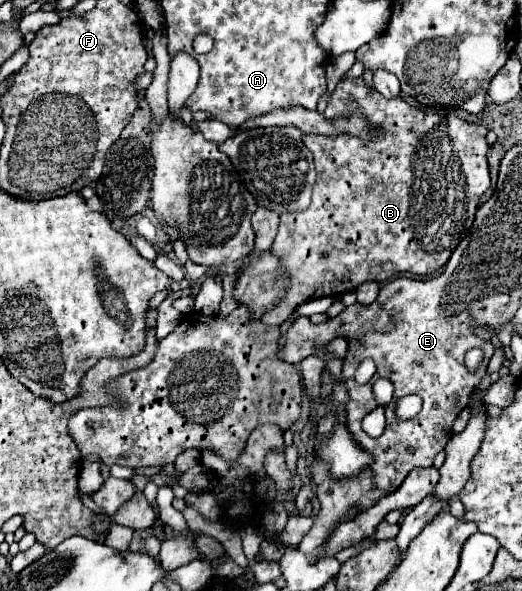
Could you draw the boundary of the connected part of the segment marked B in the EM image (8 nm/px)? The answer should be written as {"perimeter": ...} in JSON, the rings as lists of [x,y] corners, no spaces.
{"perimeter":[[[342,78],[336,86],[336,90],[330,96],[330,102],[324,110],[324,116],[330,120],[338,120],[338,118],[350,118],[350,116],[364,116],[364,120],[368,122],[370,130],[374,130],[372,138],[360,138],[360,136],[352,136],[352,134],[338,134],[338,136],[320,136],[320,134],[304,134],[304,144],[308,146],[308,150],[314,156],[316,162],[316,172],[318,172],[318,182],[316,188],[312,192],[312,204],[310,208],[302,214],[282,214],[280,216],[280,228],[278,234],[274,238],[274,244],[270,248],[270,254],[274,254],[280,260],[280,268],[282,272],[288,276],[290,286],[286,288],[286,296],[268,312],[264,312],[260,316],[262,324],[270,324],[270,326],[280,326],[292,312],[296,306],[300,306],[306,300],[312,298],[322,298],[322,296],[338,296],[350,290],[356,290],[360,284],[376,280],[376,282],[386,282],[396,274],[402,272],[410,272],[416,276],[428,276],[432,272],[436,272],[440,266],[444,266],[450,258],[450,254],[454,252],[454,248],[458,246],[458,242],[466,236],[466,232],[470,230],[472,222],[474,222],[474,214],[478,210],[480,204],[480,196],[490,188],[490,174],[488,174],[488,164],[486,164],[486,126],[480,124],[470,124],[458,116],[440,116],[440,114],[426,114],[414,106],[410,106],[404,98],[384,98],[380,92],[376,92],[374,88],[370,88],[362,78]]]}

